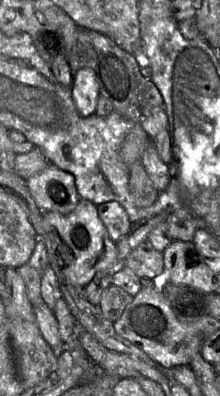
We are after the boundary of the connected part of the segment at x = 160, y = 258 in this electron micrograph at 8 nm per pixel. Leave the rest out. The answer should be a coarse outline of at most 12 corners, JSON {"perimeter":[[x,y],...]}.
{"perimeter":[[146,241],[122,261],[140,278],[164,271],[164,251]]}

